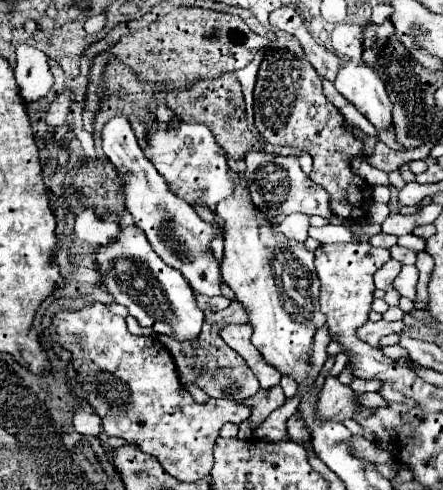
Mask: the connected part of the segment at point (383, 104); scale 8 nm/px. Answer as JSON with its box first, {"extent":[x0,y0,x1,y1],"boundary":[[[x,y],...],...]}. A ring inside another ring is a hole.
{"extent":[334,59,402,149],"boundary":[[[346,59],[346,61],[342,63],[342,67],[340,67],[340,71],[338,71],[338,77],[334,79],[334,87],[338,89],[338,93],[342,93],[342,95],[378,129],[380,141],[384,141],[384,143],[390,145],[392,149],[402,149],[402,147],[394,141],[396,137],[394,137],[394,125],[392,125],[392,115],[390,115],[392,103],[390,103],[388,93],[386,93],[384,85],[382,85],[382,79],[376,75],[376,71],[374,71],[370,65],[366,65],[364,61],[356,63],[356,61],[352,61],[352,59]]]}

